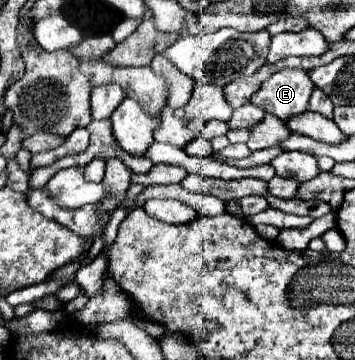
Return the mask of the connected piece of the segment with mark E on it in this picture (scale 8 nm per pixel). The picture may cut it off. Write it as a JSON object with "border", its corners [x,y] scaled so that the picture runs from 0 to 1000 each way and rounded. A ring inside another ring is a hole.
{"border":[[[792,192],[741,225],[735,247],[707,269],[707,286],[786,331],[808,331],[865,308],[882,242],[859,192]]]}

